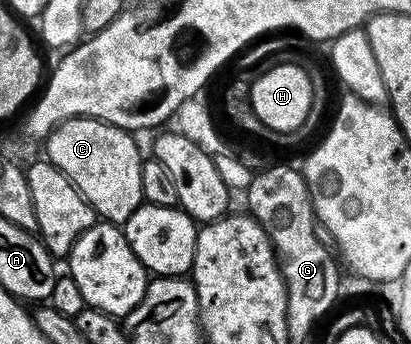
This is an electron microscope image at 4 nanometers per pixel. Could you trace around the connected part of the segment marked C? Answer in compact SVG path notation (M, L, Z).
M83 117L66 119L44 139L45 158L56 170L64 173L64 177L68 177L71 185L86 198L87 203L105 222L122 225L144 203L140 189L140 169L144 155L143 152L138 152L138 143L134 139L136 138L131 132L102 120Z

